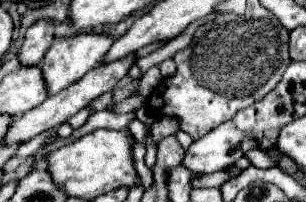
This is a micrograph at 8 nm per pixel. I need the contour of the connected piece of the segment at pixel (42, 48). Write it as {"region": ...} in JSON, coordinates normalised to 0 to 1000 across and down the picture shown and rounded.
{"region":[[[127,94],[114,104],[88,163],[75,233],[62,252],[62,302],[69,322],[127,322],[134,292],[147,282],[154,243],[167,233],[180,193],[180,114],[167,94]]]}

